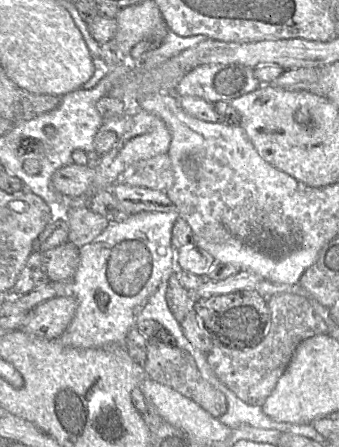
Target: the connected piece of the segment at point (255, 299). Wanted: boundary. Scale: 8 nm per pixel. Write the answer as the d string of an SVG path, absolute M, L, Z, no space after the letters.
M252 289L196 298L193 303L193 311L209 333L214 345L222 345L230 349L254 348L266 337L270 329L270 311L267 299Z

